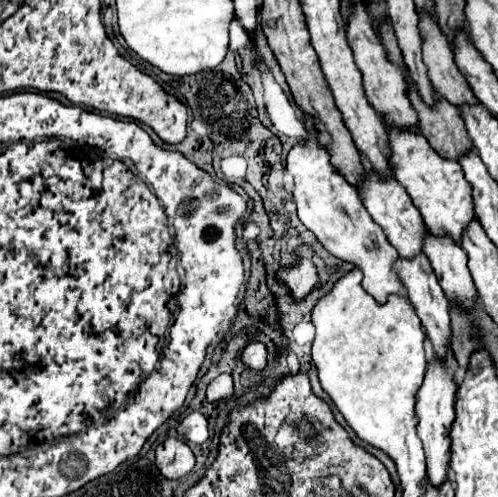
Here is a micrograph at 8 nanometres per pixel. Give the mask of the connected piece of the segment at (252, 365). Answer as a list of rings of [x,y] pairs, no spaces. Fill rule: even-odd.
[[[251,342],[241,352],[241,362],[251,372],[261,372],[267,368],[267,346],[263,342]]]

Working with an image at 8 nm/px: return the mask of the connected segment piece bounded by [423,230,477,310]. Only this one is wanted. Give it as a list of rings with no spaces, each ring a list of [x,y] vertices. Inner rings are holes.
[[[425,230],[423,250],[431,260],[441,288],[465,310],[471,310],[477,290],[467,268],[467,254],[463,248],[449,236],[435,236],[431,230]]]

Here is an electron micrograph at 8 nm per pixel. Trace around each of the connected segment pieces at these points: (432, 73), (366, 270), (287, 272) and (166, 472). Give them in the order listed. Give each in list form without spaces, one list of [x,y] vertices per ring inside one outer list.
[[[419,16],[419,32],[423,38],[423,62],[427,64],[427,74],[435,92],[455,106],[463,102],[477,104],[473,90],[453,60],[451,46],[437,20],[433,16]]]
[[[303,114],[303,118],[307,138],[291,146],[285,160],[285,170],[295,180],[293,202],[297,206],[297,216],[315,234],[315,238],[323,244],[327,252],[331,252],[339,260],[351,262],[361,268],[363,288],[367,288],[367,292],[375,300],[379,300],[379,304],[383,304],[389,294],[397,294],[403,290],[403,284],[391,268],[397,260],[397,252],[389,244],[383,228],[379,228],[379,224],[371,220],[355,188],[347,184],[347,180],[337,172],[333,164],[329,164],[329,152],[317,142],[319,132],[315,130],[313,118],[309,114]]]
[[[303,260],[303,264],[299,264],[295,268],[285,268],[283,272],[279,272],[279,278],[283,282],[287,282],[287,286],[295,298],[305,296],[319,282],[317,270],[311,260]]]
[[[167,438],[157,446],[157,468],[167,480],[179,480],[195,468],[191,448],[177,438]]]

